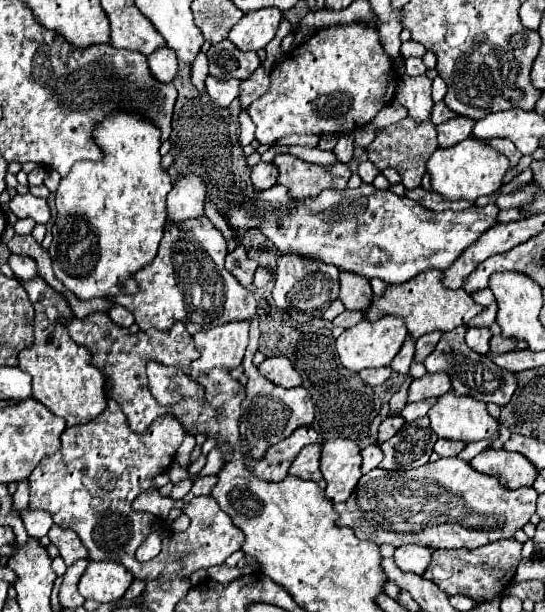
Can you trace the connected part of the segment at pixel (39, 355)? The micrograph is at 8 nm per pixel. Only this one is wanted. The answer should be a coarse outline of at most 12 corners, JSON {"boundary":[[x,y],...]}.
{"boundary":[[41,277],[21,281],[35,343],[19,353],[33,399],[67,427],[107,407],[103,375],[57,317],[71,317]]}

